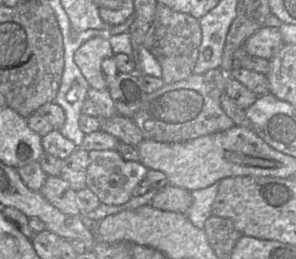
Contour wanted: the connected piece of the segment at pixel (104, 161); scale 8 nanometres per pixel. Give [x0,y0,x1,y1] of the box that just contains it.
[86,150,149,205]

